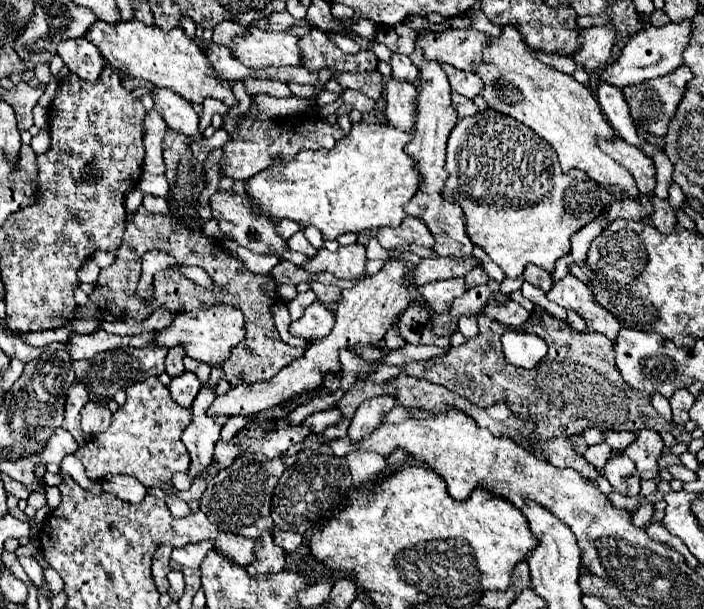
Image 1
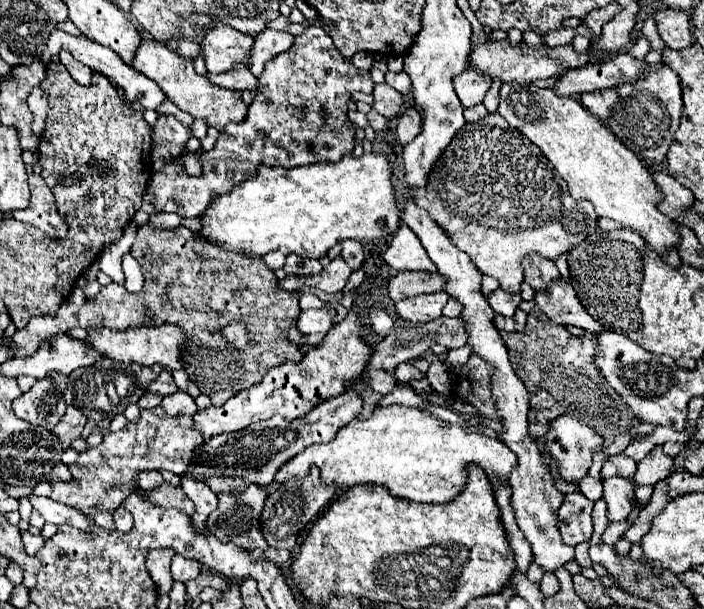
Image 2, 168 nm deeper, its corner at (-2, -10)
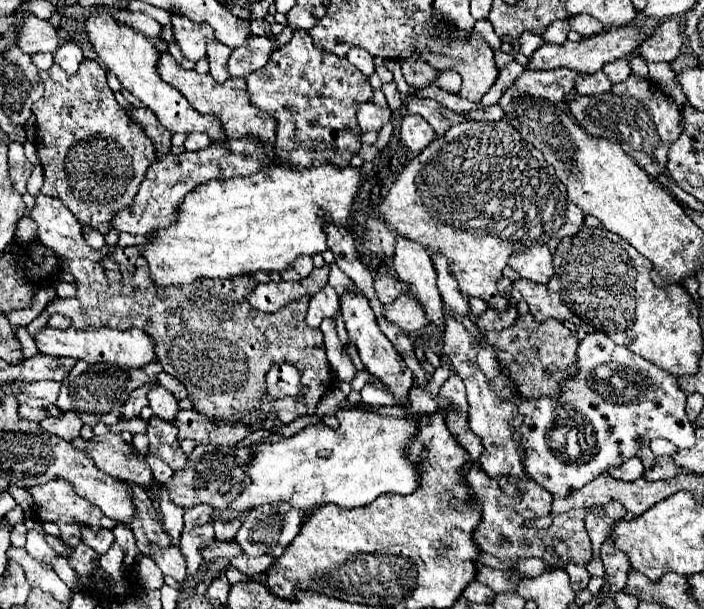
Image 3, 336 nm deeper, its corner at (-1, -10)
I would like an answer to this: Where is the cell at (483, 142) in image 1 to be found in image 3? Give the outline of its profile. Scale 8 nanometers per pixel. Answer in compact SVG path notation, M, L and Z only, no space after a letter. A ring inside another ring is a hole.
M467 120L451 126L443 138L433 140L405 166L385 200L377 206L377 212L399 236L411 238L449 258L451 270L459 280L459 290L465 296L483 298L489 308L497 310L507 308L507 300L501 300L497 292L497 282L503 276L501 272L507 266L509 256L531 244L547 244L551 236L561 242L563 238L577 234L585 220L585 212L569 198L565 184L555 176L553 166L549 166L543 154L535 146L529 146L507 120Z

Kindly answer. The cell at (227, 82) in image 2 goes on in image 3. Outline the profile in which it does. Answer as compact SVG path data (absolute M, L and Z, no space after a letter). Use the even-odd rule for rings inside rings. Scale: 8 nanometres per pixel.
M209 42L207 46L207 60L209 60L209 72L215 82L225 82L229 78L229 72L225 70L225 64L229 60L231 48L221 42Z

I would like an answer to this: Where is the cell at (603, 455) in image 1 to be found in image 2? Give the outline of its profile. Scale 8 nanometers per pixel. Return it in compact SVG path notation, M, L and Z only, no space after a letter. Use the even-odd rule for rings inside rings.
M624 454L618 456L610 456L606 458L604 466L602 466L602 478L612 478L612 476L620 476L620 478L634 478L636 472L636 462Z

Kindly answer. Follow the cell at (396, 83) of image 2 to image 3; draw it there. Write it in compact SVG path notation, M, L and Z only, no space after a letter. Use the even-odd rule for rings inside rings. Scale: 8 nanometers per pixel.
M387 82L387 84L381 86L381 90L383 90L385 98L387 98L389 108L391 108L391 110L399 110L399 108L401 108L401 94L399 94L399 90L397 90L397 84L395 84L395 82Z

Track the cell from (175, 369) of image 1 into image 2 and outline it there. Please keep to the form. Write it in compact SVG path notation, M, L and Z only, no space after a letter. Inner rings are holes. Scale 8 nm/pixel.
M164 370L164 372L154 380L154 382L148 384L146 392L150 392L150 394L160 394L160 396L168 396L168 394L178 392L178 388L176 388L176 384L174 384L170 372Z

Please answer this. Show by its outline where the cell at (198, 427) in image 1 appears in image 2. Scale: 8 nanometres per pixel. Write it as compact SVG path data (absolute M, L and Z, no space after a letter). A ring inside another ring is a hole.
M184 478L182 480L182 488L184 488L186 496L196 506L196 512L190 516L192 518L192 526L194 526L196 532L202 534L206 530L208 514L218 506L218 498L216 498L216 494L204 482L194 482L192 478Z

